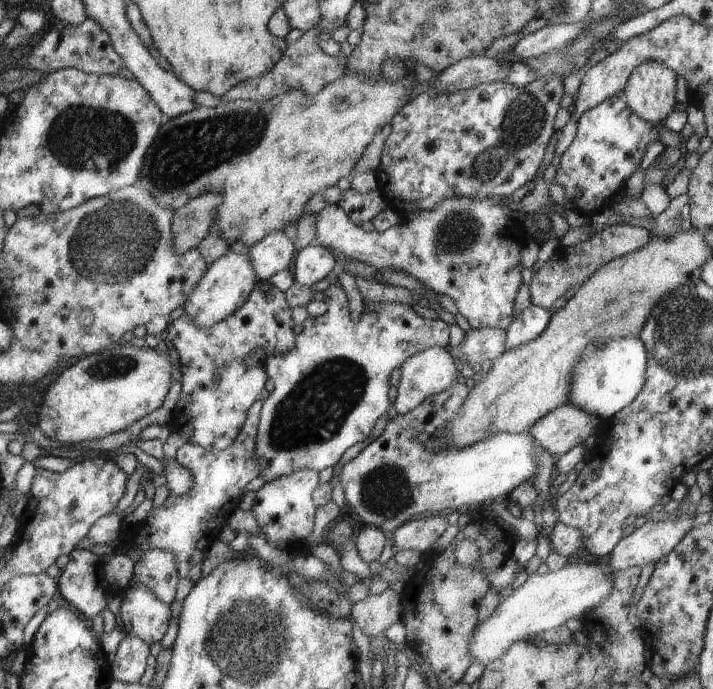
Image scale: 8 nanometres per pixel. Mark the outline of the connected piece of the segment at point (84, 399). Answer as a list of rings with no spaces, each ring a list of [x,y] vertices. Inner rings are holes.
[[[118,342],[108,350],[81,357],[76,364],[58,375],[52,382],[42,402],[42,409],[36,410],[34,422],[38,429],[51,440],[70,445],[82,440],[100,440],[108,434],[130,427],[156,408],[160,408],[170,390],[171,370],[174,362],[166,354],[160,354],[164,347],[152,349],[136,348],[131,343]]]

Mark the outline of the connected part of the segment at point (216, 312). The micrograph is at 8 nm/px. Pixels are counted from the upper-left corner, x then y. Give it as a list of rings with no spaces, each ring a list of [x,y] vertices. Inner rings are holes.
[[[228,251],[220,260],[209,265],[209,270],[201,278],[193,292],[186,298],[184,314],[198,326],[198,328],[212,328],[214,324],[230,318],[240,306],[249,300],[250,293],[257,286],[258,278],[254,272],[254,265],[248,254]]]

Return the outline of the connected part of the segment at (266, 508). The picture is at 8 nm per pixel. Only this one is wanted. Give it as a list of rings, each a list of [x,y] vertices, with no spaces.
[[[303,468],[289,475],[282,475],[274,480],[266,481],[254,496],[251,511],[256,517],[260,534],[264,534],[268,538],[268,544],[276,546],[278,550],[285,550],[287,548],[286,544],[296,545],[295,550],[287,550],[290,557],[300,553],[310,554],[310,548],[305,546],[308,542],[306,538],[312,534],[314,516],[316,516],[318,507],[313,501],[314,490],[319,484],[318,474],[318,470]]]

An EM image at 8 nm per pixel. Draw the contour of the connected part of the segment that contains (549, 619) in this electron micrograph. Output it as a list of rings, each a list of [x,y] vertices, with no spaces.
[[[554,562],[549,572],[545,574],[536,572],[529,576],[522,586],[514,589],[512,594],[501,602],[492,616],[478,622],[473,638],[470,640],[470,656],[474,658],[472,662],[484,665],[490,664],[490,662],[502,658],[502,654],[506,654],[514,642],[524,641],[531,637],[537,638],[540,632],[552,630],[552,628],[558,629],[570,618],[580,620],[588,610],[593,610],[598,604],[602,604],[612,590],[614,590],[614,580],[612,580],[612,576],[608,576],[604,566],[600,566],[600,564],[562,564],[561,562]]]

